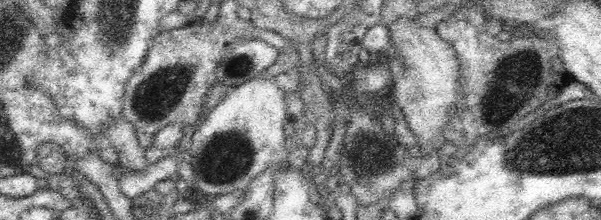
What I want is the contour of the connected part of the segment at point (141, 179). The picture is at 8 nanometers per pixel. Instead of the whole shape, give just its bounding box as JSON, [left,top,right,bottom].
[118,142,184,200]

